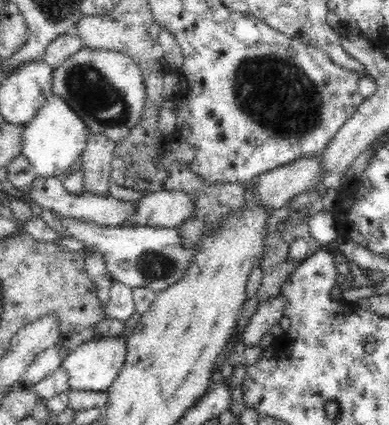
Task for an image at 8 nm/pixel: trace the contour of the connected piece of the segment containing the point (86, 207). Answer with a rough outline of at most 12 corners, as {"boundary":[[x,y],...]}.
{"boundary":[[36,176],[29,198],[42,209],[101,227],[128,227],[136,203],[72,195],[60,176]]}

